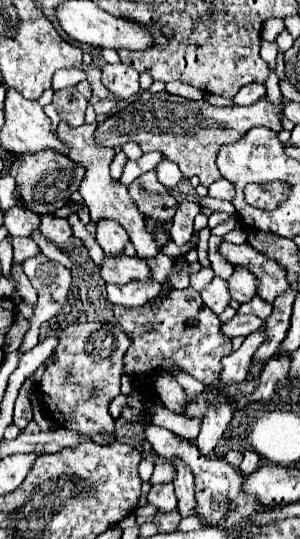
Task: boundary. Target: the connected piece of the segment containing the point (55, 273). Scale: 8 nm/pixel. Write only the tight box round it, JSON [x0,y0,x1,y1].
[19,254,71,352]

